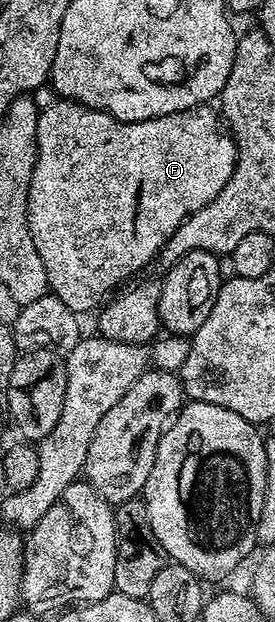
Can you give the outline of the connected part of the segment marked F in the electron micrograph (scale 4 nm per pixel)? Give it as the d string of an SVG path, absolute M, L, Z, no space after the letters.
M58 98L56 102L50 107L42 106L37 117L37 156L29 182L29 232L35 249L39 253L39 261L43 261L49 291L62 302L67 310L72 313L80 313L79 311L91 310L93 306L96 308L102 302L101 295L108 296L114 289L132 280L134 278L132 275L136 271L143 270L148 263L150 266L156 260L161 246L171 237L171 233L175 233L175 229L179 229L181 223L184 223L199 209L206 207L221 192L237 164L237 147L233 143L233 136L228 130L223 129L218 112L214 108L212 111L212 106L209 105L192 107L186 111L138 123L124 123L110 115L108 111L97 111L94 107L84 107L81 103L74 103L71 99Z

